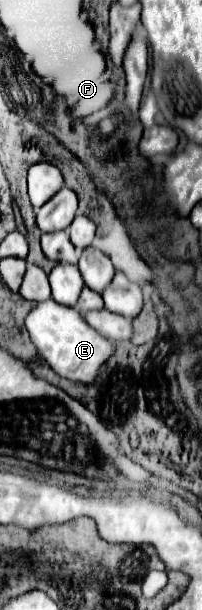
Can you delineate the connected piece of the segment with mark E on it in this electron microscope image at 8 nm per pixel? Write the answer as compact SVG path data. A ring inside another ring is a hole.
M55 300L37 302L25 318L25 328L41 358L59 376L75 382L93 382L93 378L99 374L99 368L113 354L113 342L109 342L97 330L93 330L75 308L57 304Z

